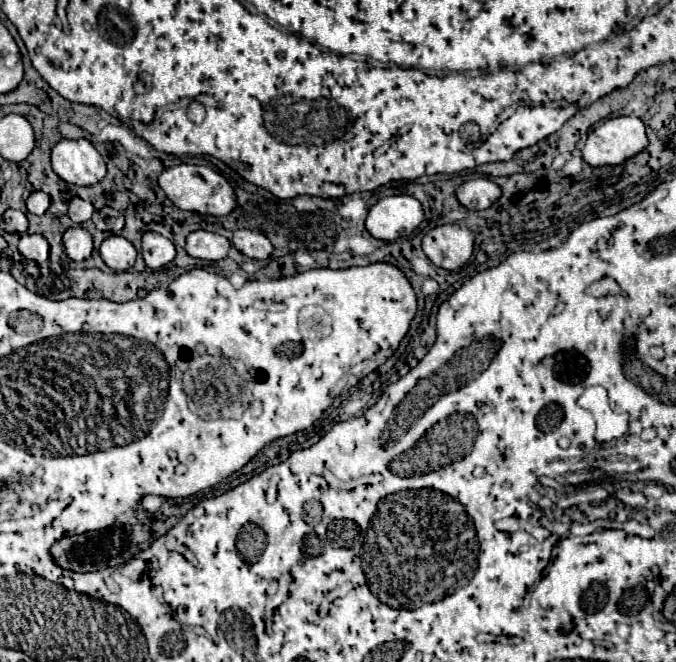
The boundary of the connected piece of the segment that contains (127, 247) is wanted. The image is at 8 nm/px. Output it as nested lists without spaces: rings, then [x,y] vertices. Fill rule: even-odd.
[[[112,234],[100,246],[100,256],[110,270],[126,272],[136,262],[136,248],[122,236]]]

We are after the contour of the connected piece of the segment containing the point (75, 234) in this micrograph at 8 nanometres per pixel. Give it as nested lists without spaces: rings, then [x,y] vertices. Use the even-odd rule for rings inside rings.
[[[76,226],[76,228],[68,228],[64,232],[64,246],[66,246],[66,254],[76,260],[82,262],[86,258],[90,258],[92,254],[92,236],[88,230]]]

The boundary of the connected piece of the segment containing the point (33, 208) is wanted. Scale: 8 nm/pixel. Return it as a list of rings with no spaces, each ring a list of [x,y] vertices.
[[[32,192],[30,198],[26,200],[26,204],[28,204],[28,210],[32,214],[42,216],[48,210],[48,206],[50,206],[50,196],[46,192]]]

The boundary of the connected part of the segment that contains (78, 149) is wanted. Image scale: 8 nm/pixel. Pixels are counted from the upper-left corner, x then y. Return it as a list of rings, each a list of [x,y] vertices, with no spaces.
[[[84,138],[60,140],[52,148],[52,168],[68,184],[92,186],[106,176],[106,162]]]

